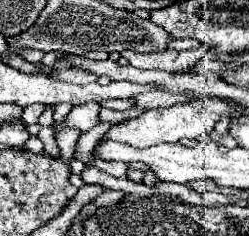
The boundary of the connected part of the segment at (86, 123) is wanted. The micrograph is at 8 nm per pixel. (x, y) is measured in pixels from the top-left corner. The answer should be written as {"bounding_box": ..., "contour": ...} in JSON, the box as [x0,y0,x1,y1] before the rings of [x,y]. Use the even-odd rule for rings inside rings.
{"bounding_box":[54,102,102,136],"contour":[[[86,102],[86,104],[80,104],[80,106],[72,106],[70,114],[54,130],[54,136],[58,136],[64,128],[76,128],[76,130],[80,130],[80,134],[84,134],[84,132],[92,130],[94,126],[102,124],[98,114],[100,114],[100,104],[98,102]]]}

